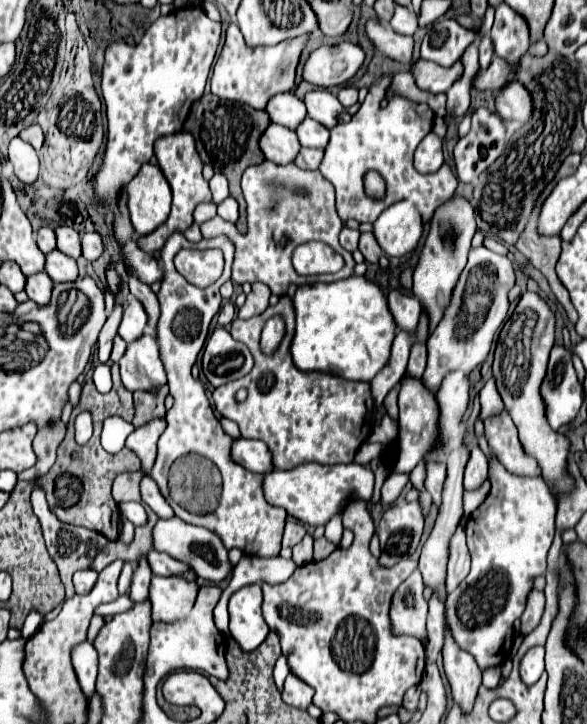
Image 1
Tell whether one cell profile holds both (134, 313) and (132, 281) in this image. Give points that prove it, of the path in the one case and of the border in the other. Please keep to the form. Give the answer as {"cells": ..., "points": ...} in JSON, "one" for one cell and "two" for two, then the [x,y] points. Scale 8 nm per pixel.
{"cells":"two","points":[[131,297],[137,298],[142,303],[142,306],[145,308],[146,314],[148,315],[149,329]]}

